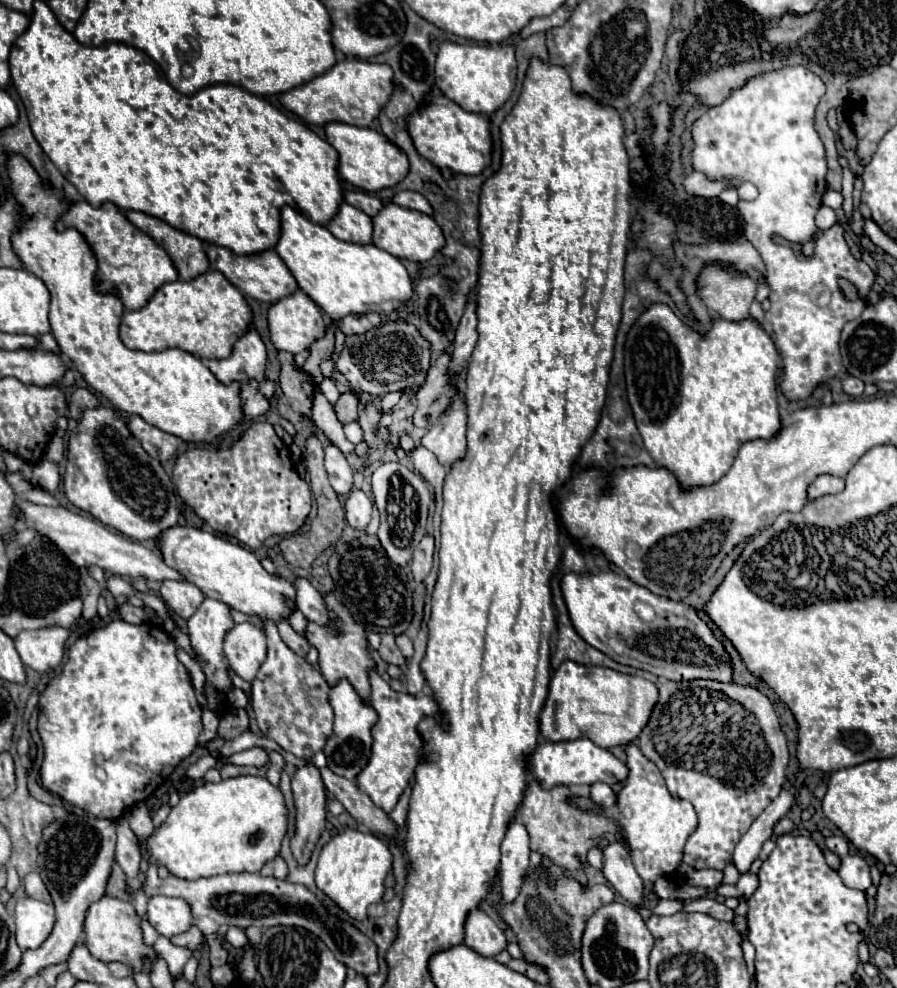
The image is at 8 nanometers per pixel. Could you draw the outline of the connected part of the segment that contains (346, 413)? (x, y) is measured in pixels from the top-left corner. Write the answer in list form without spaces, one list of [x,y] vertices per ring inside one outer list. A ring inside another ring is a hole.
[[[345,391],[341,393],[339,401],[335,403],[335,411],[337,411],[337,417],[341,423],[351,423],[351,421],[357,421],[357,407],[359,407],[359,401],[357,397],[351,393],[351,391]]]

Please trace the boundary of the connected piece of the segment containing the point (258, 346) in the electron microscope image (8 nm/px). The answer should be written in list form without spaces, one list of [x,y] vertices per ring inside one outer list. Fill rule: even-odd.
[[[251,323],[247,327],[247,333],[243,337],[239,337],[239,341],[235,343],[235,347],[227,359],[209,359],[205,363],[221,383],[247,381],[251,377],[263,381],[265,379],[265,375],[263,375],[265,359],[267,359],[265,345],[263,345],[255,325]]]

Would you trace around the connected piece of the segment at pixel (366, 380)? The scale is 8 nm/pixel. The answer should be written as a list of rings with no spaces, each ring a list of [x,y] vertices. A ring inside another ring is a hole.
[[[385,319],[377,329],[361,335],[345,335],[345,343],[337,359],[339,373],[355,387],[355,391],[375,397],[383,397],[387,393],[403,393],[413,397],[425,383],[429,365],[429,341],[425,341],[419,329],[407,319]]]

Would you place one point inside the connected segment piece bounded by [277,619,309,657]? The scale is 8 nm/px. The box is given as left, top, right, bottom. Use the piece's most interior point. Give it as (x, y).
(295, 641)

